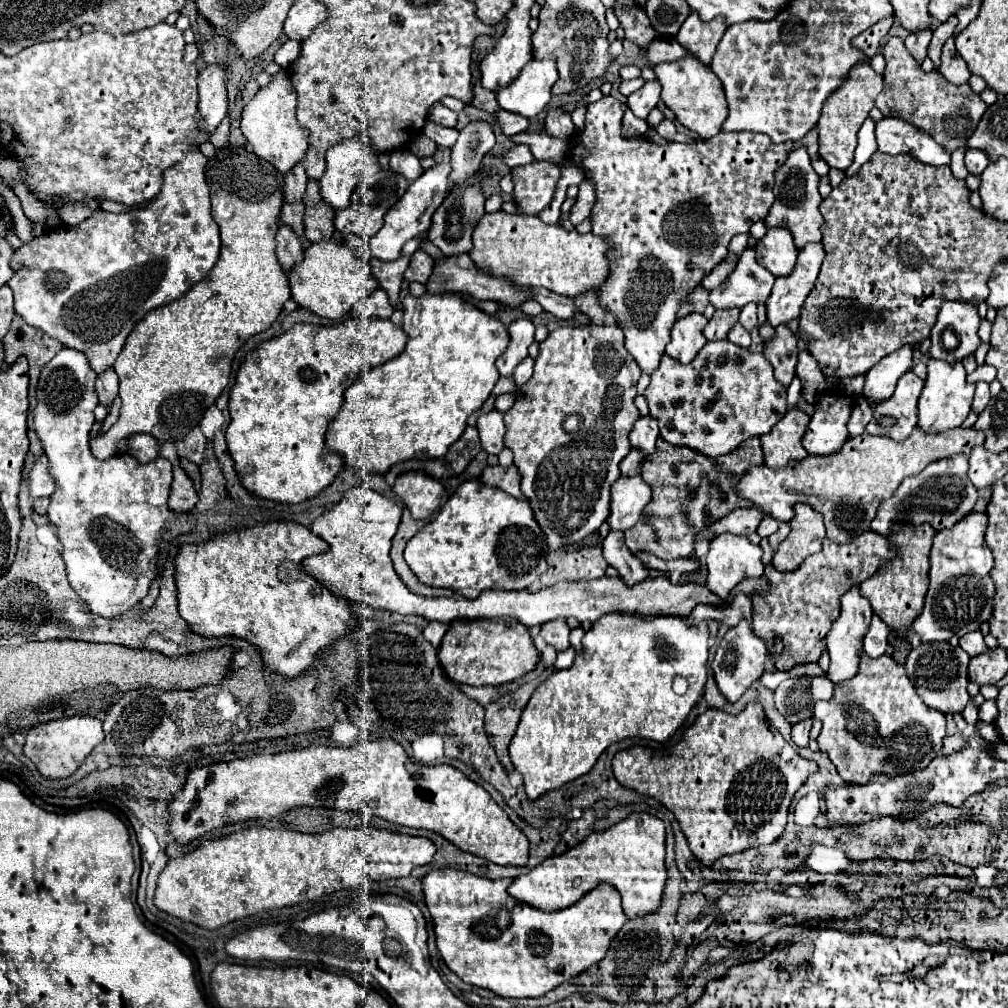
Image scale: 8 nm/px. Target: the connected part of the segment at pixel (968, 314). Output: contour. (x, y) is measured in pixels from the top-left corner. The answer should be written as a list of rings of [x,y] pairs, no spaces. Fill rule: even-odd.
[[[946,301],[942,309],[938,311],[938,321],[930,333],[932,347],[930,357],[934,359],[946,359],[946,361],[960,361],[966,355],[974,353],[980,345],[978,337],[978,325],[980,315],[976,305],[970,305],[970,301]],[[952,331],[958,339],[958,345],[954,349],[946,349],[942,343],[942,333]]]

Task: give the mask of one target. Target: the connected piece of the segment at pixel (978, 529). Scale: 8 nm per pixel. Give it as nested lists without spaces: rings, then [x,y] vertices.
[[[972,511],[958,525],[942,529],[932,539],[930,549],[930,589],[924,597],[924,609],[914,619],[912,629],[920,641],[948,641],[952,635],[962,637],[976,631],[992,613],[994,583],[988,577],[992,569],[992,553],[984,543],[988,515]]]

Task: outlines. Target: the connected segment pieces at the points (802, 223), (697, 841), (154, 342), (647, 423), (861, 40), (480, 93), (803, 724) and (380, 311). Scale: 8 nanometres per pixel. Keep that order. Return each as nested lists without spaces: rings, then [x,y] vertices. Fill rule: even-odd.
[[[798,147],[798,149],[790,151],[786,161],[782,163],[782,167],[778,167],[774,177],[776,177],[776,183],[774,183],[776,201],[770,207],[770,213],[766,215],[764,223],[768,227],[776,227],[776,225],[788,227],[794,235],[794,243],[798,249],[802,249],[806,243],[820,243],[822,241],[822,233],[820,233],[822,215],[818,211],[818,205],[822,201],[822,197],[818,193],[818,179],[820,177],[810,165],[810,157],[806,153],[806,147]]]
[[[750,701],[738,715],[730,715],[720,709],[706,709],[706,713],[702,713],[686,731],[686,741],[682,737],[667,751],[656,751],[640,745],[618,751],[612,761],[614,777],[622,781],[622,785],[636,789],[638,793],[652,795],[664,807],[668,807],[686,835],[692,855],[704,865],[712,865],[712,861],[720,859],[722,855],[774,843],[784,831],[794,793],[802,787],[808,775],[818,769],[816,761],[800,757],[792,745],[784,741],[778,729],[768,723],[760,701]]]
[[[244,147],[220,151],[216,161],[218,169],[208,169],[208,183],[212,197],[212,215],[220,227],[222,237],[218,263],[212,267],[208,277],[204,277],[190,289],[190,293],[170,305],[154,309],[132,329],[122,353],[114,361],[114,371],[120,379],[122,411],[110,431],[94,435],[90,439],[90,450],[96,459],[108,459],[116,455],[118,441],[134,433],[148,433],[160,443],[180,441],[186,433],[190,433],[200,423],[206,409],[214,405],[222,389],[228,385],[232,357],[242,347],[242,341],[266,331],[280,315],[282,305],[290,299],[288,275],[284,275],[274,253],[274,235],[280,225],[280,207],[284,203],[282,173],[278,173],[268,161],[260,159]]]
[[[650,415],[640,417],[630,431],[632,447],[638,447],[644,455],[650,455],[650,453],[654,453],[656,439],[658,439],[658,421]]]
[[[894,17],[882,19],[878,25],[872,25],[870,29],[866,29],[866,33],[860,33],[860,37],[854,37],[852,45],[856,49],[862,49],[866,53],[866,57],[874,57],[880,51],[880,41],[888,33],[892,23],[894,23]]]
[[[480,83],[474,87],[474,101],[472,101],[472,105],[480,107],[480,109],[486,109],[486,111],[494,111],[498,107],[494,93],[486,91]]]
[[[808,717],[806,721],[798,721],[798,725],[792,725],[792,741],[796,745],[808,745],[810,727],[812,727],[812,717]]]
[[[382,287],[374,289],[366,299],[358,301],[356,305],[356,311],[360,313],[360,317],[382,317],[382,319],[388,319],[392,313],[394,313],[394,307],[390,305],[388,297],[386,297],[386,291]]]

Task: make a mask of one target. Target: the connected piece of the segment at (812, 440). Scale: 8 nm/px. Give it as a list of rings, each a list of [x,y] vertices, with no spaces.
[[[824,393],[814,403],[814,415],[808,425],[802,445],[810,455],[836,453],[848,439],[848,419],[854,401],[842,393]]]

